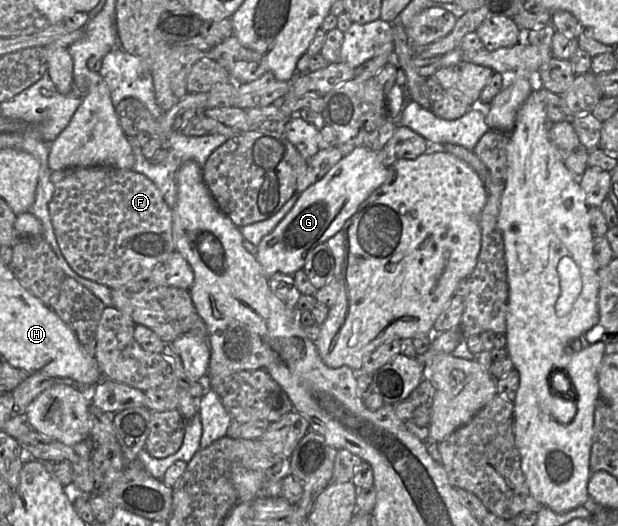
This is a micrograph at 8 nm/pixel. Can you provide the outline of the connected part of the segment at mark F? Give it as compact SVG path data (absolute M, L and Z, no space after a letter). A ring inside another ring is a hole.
M109 166L93 167L72 167L51 173L51 181L54 186L53 197L49 203L49 214L53 224L55 236L59 248L71 268L80 276L108 286L111 289L122 287L128 283L147 280L152 271L165 262L172 253L176 251L176 246L172 233L173 213L167 205L160 190L145 175L133 170L117 169Z

